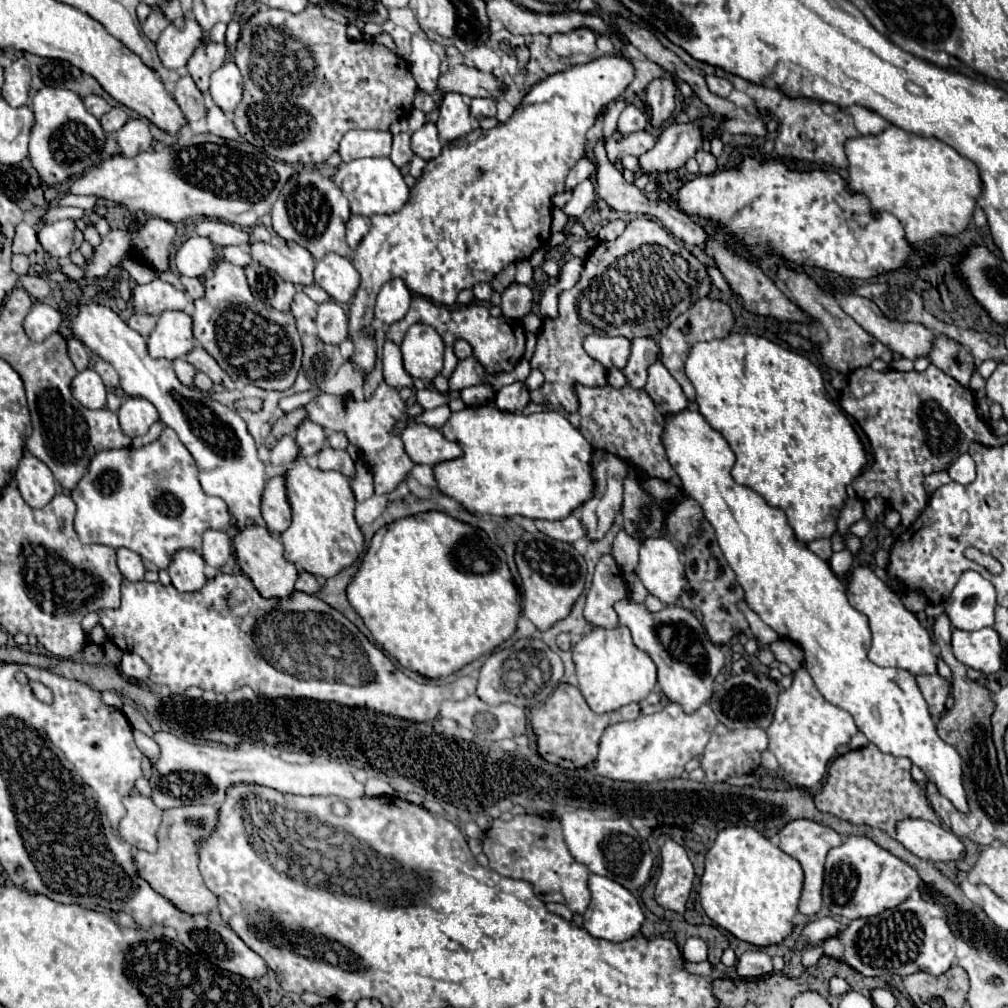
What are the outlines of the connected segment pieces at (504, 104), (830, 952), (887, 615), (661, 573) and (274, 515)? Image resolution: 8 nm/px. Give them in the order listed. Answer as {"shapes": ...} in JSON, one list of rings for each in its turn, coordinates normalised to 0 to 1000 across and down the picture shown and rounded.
{"shapes":[[[[498,95],[493,98],[492,103],[494,103],[494,107],[490,121],[493,123],[503,120],[510,111],[510,108],[514,106],[514,104],[508,104],[508,102],[504,102],[502,98],[498,98]]],[[[821,932],[821,934],[817,934],[815,939],[817,939],[817,945],[819,945],[821,949],[833,951],[835,945],[837,945],[837,939],[833,939],[833,934],[831,934],[831,932]]],[[[849,563],[841,570],[841,594],[845,602],[849,602],[853,608],[861,612],[863,626],[865,626],[865,642],[861,646],[863,656],[867,656],[873,662],[891,662],[905,670],[927,670],[931,652],[925,648],[925,636],[921,626],[915,622],[915,618],[909,614],[907,608],[903,608],[893,592],[867,570],[867,566],[859,563]]],[[[645,533],[645,535],[641,535],[641,539],[637,539],[635,561],[633,561],[631,568],[637,574],[643,588],[653,592],[659,600],[671,598],[677,584],[681,582],[681,570],[679,570],[679,561],[675,557],[675,547],[661,533]]],[[[274,471],[264,479],[258,499],[262,521],[268,529],[280,531],[288,523],[288,501],[282,485],[282,471]]]]}

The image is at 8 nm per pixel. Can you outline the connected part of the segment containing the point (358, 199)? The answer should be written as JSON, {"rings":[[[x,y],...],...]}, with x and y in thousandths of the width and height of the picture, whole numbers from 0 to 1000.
{"rings":[[[369,156],[369,158],[353,158],[347,162],[339,162],[335,170],[329,174],[329,178],[345,195],[349,211],[361,215],[373,211],[393,211],[403,203],[407,195],[407,188],[401,182],[397,168],[387,160],[387,156]]]}

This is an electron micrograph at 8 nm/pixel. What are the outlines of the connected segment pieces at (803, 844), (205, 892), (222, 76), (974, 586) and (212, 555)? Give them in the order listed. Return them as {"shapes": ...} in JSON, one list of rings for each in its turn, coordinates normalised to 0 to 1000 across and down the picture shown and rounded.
{"shapes":[[[[790,813],[790,814],[784,814],[774,826],[774,842],[778,846],[782,846],[784,850],[788,850],[796,862],[798,862],[798,882],[796,882],[796,890],[794,890],[794,898],[792,898],[792,904],[796,908],[810,908],[813,906],[815,902],[815,878],[817,878],[817,852],[819,852],[819,846],[833,838],[835,836],[835,830],[815,818],[815,816],[810,816],[810,814],[804,814],[804,813]]],[[[181,799],[175,803],[165,803],[161,809],[161,816],[157,820],[157,844],[135,844],[133,856],[137,868],[147,874],[147,878],[165,890],[173,900],[187,908],[206,906],[214,900],[214,888],[202,878],[198,864],[196,864],[196,832],[208,828],[216,816],[216,803],[210,799]]],[[[224,61],[210,72],[208,94],[222,112],[230,112],[234,108],[240,98],[240,74],[232,61]]],[[[958,566],[944,590],[938,594],[938,608],[948,624],[970,626],[986,620],[986,580],[968,566]]],[[[204,527],[200,533],[200,553],[206,561],[218,564],[230,551],[230,537],[222,527]]]]}

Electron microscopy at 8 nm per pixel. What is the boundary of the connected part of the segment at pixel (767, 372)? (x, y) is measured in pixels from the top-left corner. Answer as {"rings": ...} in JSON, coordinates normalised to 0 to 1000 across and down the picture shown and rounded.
{"rings":[[[726,330],[722,332],[720,336],[708,336],[708,338],[698,338],[698,340],[690,340],[683,352],[683,358],[681,358],[681,372],[683,376],[687,378],[688,386],[690,386],[690,402],[692,402],[692,408],[698,412],[698,416],[702,418],[702,422],[712,428],[724,441],[724,445],[728,447],[730,451],[730,459],[726,463],[726,473],[730,479],[734,481],[740,481],[744,485],[748,485],[750,489],[754,489],[764,501],[776,505],[782,513],[782,519],[784,523],[788,525],[790,533],[796,537],[796,539],[802,539],[802,537],[808,537],[808,535],[815,535],[815,533],[825,533],[827,525],[829,525],[829,517],[831,517],[831,511],[833,511],[833,505],[837,503],[837,497],[841,495],[839,491],[839,483],[855,469],[857,461],[861,459],[861,453],[859,453],[859,447],[857,447],[857,441],[849,430],[849,426],[845,424],[843,416],[839,414],[839,410],[835,410],[835,406],[821,394],[821,388],[817,384],[817,376],[813,372],[813,368],[804,360],[804,356],[784,348],[784,346],[778,346],[774,344],[772,340],[768,338],[762,338],[760,334],[754,334],[754,332],[744,332],[744,330]]]}

